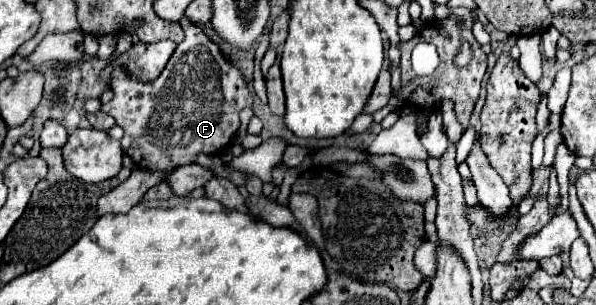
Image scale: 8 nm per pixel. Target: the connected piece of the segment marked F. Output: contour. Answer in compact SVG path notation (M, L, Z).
M186 18L180 24L186 38L176 46L162 74L152 82L142 82L116 68L110 84L114 96L102 104L102 112L124 128L124 154L144 170L174 170L196 164L200 152L220 154L220 150L234 142L232 138L240 128L238 112L252 106L252 94L240 70L224 60L218 46L198 26Z

